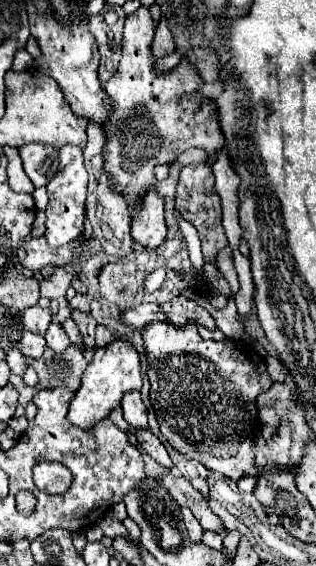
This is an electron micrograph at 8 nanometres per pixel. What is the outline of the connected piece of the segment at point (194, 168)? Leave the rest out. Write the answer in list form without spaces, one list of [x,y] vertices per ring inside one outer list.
[[[189,164],[181,170],[175,206],[181,212],[181,216],[197,228],[201,244],[203,244],[205,262],[215,264],[217,252],[227,246],[227,238],[225,238],[225,230],[221,226],[221,200],[219,200],[219,194],[215,190],[215,176],[211,172],[211,166],[207,166],[207,164]]]

